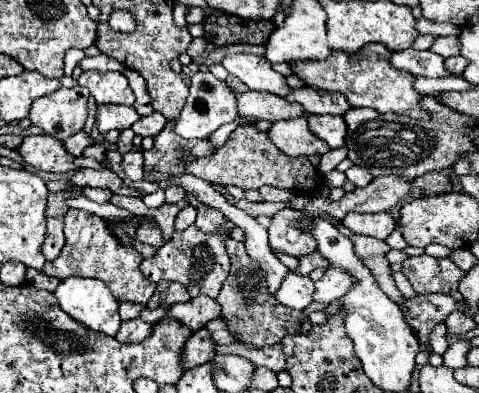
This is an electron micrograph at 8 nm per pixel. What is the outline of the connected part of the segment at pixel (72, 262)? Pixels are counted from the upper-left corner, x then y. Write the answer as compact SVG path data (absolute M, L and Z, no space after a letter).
M69 209L65 213L65 247L61 255L49 263L45 263L43 273L53 275L57 279L67 279L67 277L95 277L101 279L113 293L117 301L133 301L133 303L143 303L151 299L151 295L157 289L157 283L151 283L149 279L143 279L143 273L139 271L139 265L143 257L133 249L125 247L117 241L115 233L109 231L109 223L101 217L95 217L87 211L77 211Z

